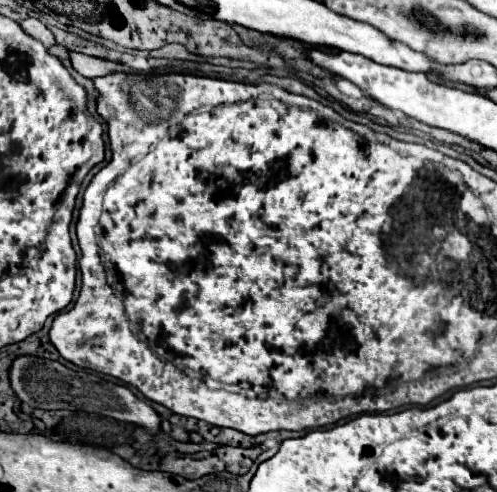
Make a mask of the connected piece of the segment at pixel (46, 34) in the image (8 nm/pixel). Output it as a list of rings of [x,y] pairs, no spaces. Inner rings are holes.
[[[27,18],[27,20],[23,20],[23,22],[21,22],[21,28],[23,28],[29,36],[37,38],[39,42],[43,42],[45,48],[51,48],[51,46],[55,44],[55,38],[53,38],[51,30],[49,30],[45,24],[41,24],[39,20],[35,20],[35,18]]]

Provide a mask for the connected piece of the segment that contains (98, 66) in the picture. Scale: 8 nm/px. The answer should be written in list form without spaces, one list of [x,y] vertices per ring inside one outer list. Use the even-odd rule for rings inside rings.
[[[71,52],[71,62],[79,74],[83,74],[85,78],[91,78],[91,80],[97,76],[103,76],[103,74],[127,72],[125,64],[117,64],[111,60],[101,60],[101,58],[93,58],[87,54],[77,54],[77,52]]]

